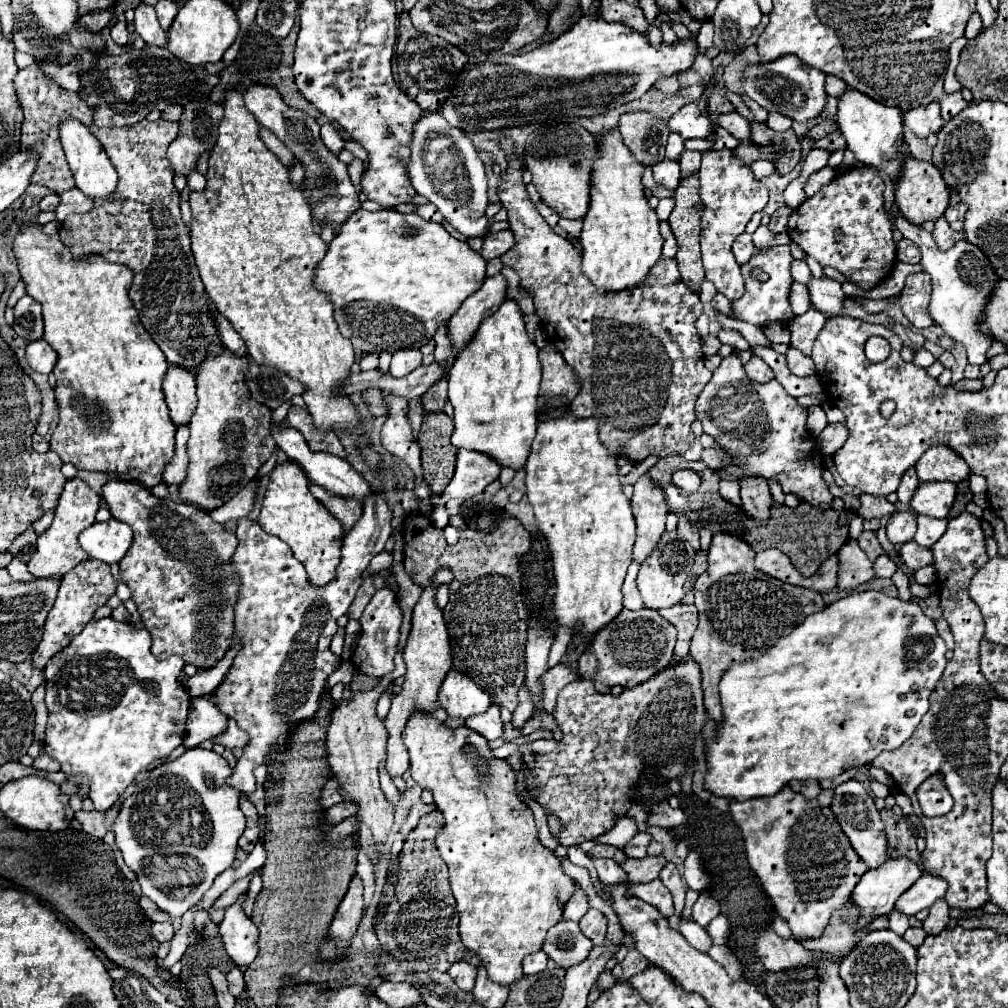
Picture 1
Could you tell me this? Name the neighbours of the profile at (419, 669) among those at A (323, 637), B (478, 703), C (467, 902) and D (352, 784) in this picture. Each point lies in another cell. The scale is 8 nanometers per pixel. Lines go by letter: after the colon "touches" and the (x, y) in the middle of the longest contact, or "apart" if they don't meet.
A: apart
B: touches (440, 685)
C: touches (403, 732)
D: touches (387, 739)

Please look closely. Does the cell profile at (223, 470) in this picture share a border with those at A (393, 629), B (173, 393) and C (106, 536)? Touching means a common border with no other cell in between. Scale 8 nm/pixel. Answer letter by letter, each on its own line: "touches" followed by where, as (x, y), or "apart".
A: apart
B: touches (196, 399)
C: apart

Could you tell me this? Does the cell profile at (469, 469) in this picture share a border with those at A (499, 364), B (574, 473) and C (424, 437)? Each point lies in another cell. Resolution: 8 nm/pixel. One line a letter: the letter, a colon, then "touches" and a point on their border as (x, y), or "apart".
A: touches (482, 453)
B: apart
C: touches (453, 472)

